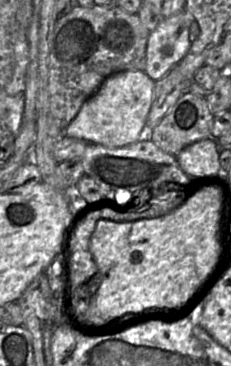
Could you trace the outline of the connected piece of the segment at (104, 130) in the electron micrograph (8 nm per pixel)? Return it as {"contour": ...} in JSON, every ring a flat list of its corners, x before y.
{"contour":[[123,71,107,77,81,107,64,135,108,148,136,143,147,135,147,117,154,98,154,81,143,71]]}

